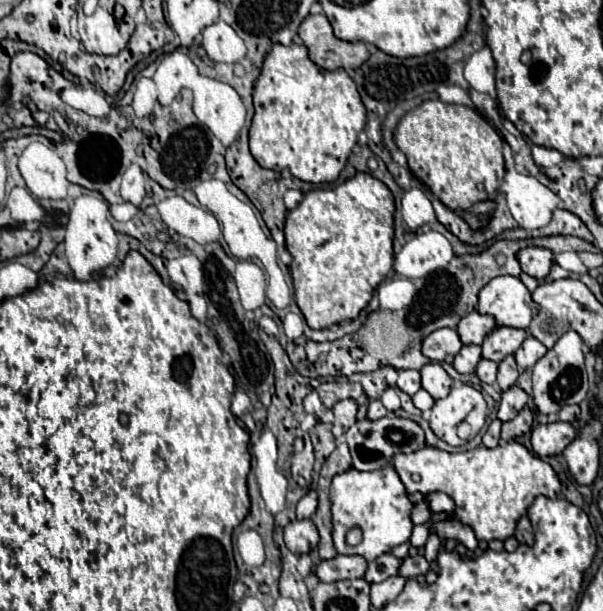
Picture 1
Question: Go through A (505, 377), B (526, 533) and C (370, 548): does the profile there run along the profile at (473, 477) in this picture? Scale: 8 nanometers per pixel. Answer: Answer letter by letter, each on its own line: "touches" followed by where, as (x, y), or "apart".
A: apart
B: touches (516, 524)
C: touches (400, 478)

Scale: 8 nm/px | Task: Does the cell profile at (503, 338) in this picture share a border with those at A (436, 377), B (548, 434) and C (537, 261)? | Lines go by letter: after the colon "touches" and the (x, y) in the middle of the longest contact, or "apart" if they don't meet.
A: apart
B: apart
C: apart

